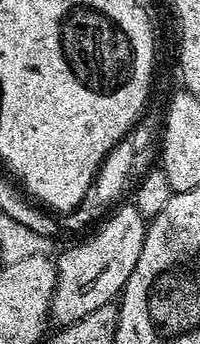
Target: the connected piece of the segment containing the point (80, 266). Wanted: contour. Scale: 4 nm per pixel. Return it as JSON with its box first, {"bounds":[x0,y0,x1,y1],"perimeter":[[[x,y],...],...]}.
{"bounds":[49,202,147,325],"perimeter":[[[133,202],[115,212],[93,232],[98,231],[90,240],[71,245],[61,257],[56,257],[57,285],[49,307],[54,325],[73,324],[91,314],[91,310],[114,303],[125,291],[127,278],[131,278],[131,270],[135,270],[135,262],[139,262],[139,250],[143,250],[147,220]]]}

